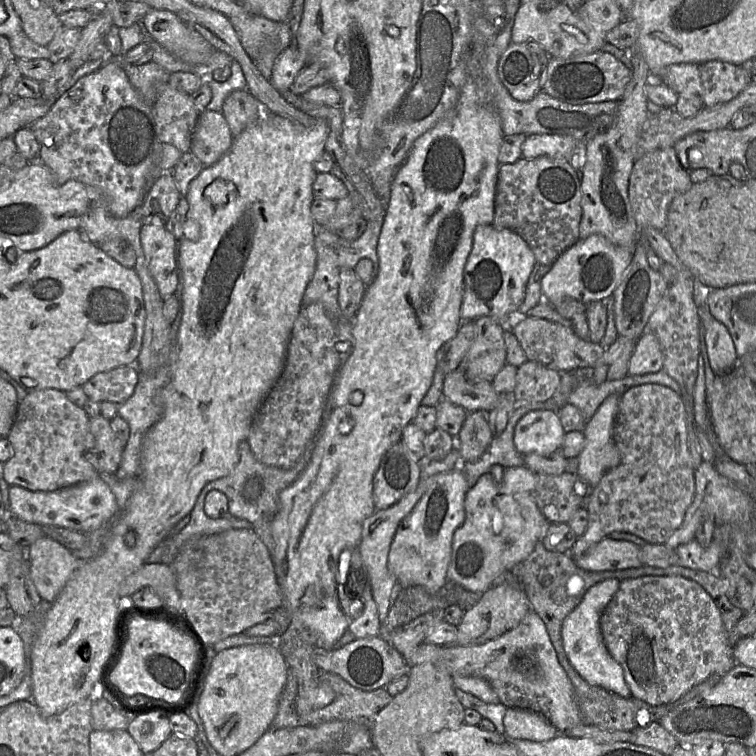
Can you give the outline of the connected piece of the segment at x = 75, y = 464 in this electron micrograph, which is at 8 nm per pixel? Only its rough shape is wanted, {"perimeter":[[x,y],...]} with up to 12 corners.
{"perimeter":[[62,391],[18,404],[10,486],[55,491],[100,476],[89,416]]}

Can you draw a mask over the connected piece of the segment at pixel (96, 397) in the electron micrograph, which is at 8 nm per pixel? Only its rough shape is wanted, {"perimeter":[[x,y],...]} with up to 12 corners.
{"perimeter":[[136,366],[92,376],[88,400],[124,403],[138,382]]}

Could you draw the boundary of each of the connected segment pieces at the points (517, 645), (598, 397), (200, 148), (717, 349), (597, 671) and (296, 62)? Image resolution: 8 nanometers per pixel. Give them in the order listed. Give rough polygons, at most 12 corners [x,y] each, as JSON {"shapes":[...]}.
{"shapes":[[[532,610],[484,643],[423,642],[403,658],[484,678],[500,703],[560,732],[583,722]],[[665,369],[595,384],[583,380],[558,410],[565,433],[582,432],[611,394],[660,384],[681,394]],[[202,110],[190,152],[204,167],[233,138],[221,112]],[[695,281],[694,301],[716,374],[737,367],[729,330],[709,310],[711,289]],[[619,586],[590,587],[564,619],[567,658],[582,678],[631,697],[608,652],[601,614]],[[294,43],[276,59],[270,81],[288,90],[307,66]]]}

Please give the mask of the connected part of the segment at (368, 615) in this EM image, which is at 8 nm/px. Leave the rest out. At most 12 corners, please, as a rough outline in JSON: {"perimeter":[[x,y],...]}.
{"perimeter":[[368,578],[361,613],[348,630],[356,639],[379,636],[380,619]]}

